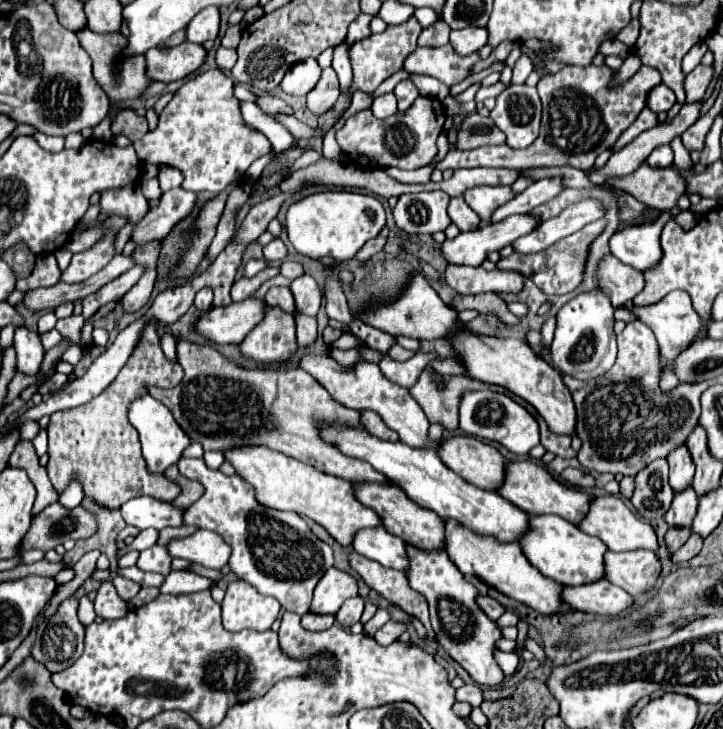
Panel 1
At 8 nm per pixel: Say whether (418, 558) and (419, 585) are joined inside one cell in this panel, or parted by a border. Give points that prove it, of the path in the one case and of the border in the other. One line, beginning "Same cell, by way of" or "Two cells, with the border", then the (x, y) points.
Same cell, by way of (421, 571)

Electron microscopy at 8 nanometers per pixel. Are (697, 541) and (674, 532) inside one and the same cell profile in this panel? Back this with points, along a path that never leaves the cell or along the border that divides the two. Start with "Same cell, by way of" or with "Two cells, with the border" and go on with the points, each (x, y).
Two cells, with the border (672, 553), (675, 553), (679, 548), (681, 548), (681, 546), (683, 546), (683, 544), (689, 539), (689, 536), (691, 536), (692, 533)

